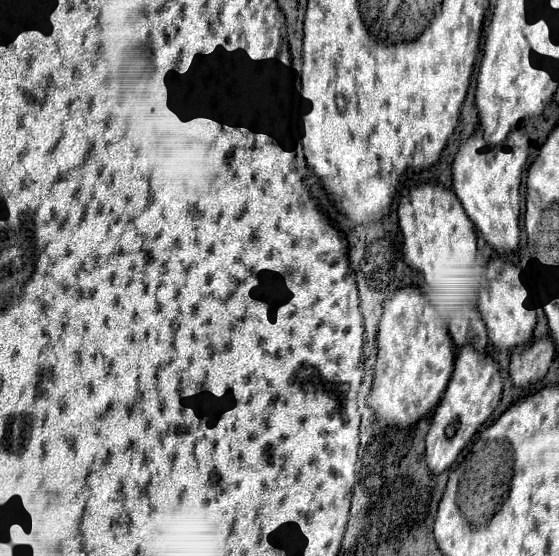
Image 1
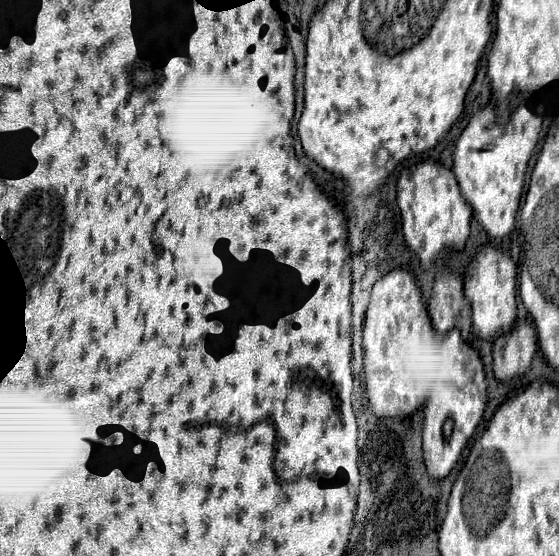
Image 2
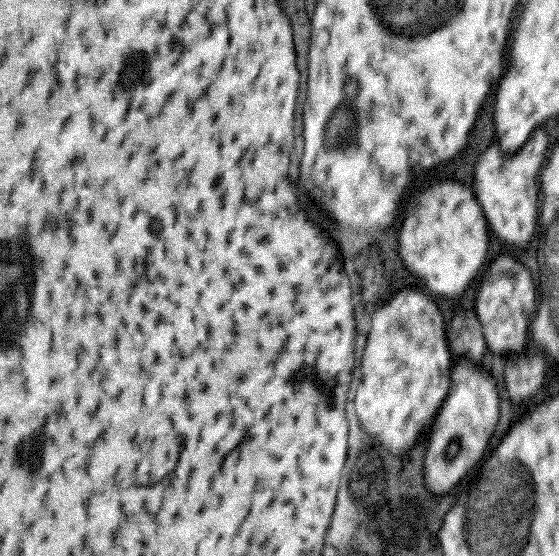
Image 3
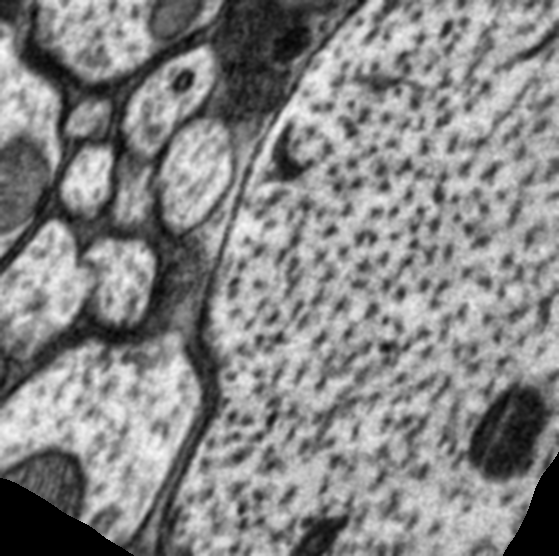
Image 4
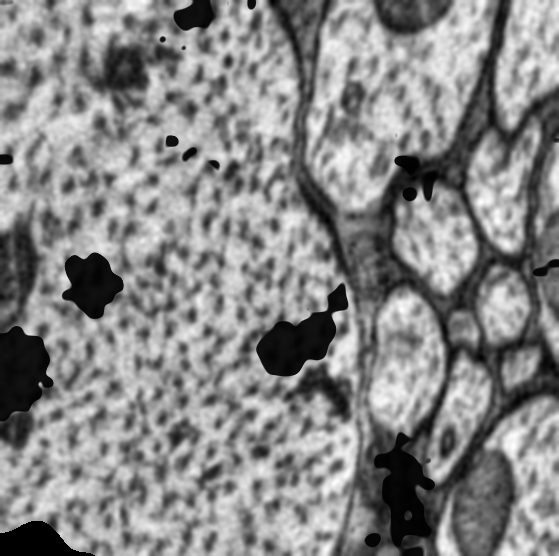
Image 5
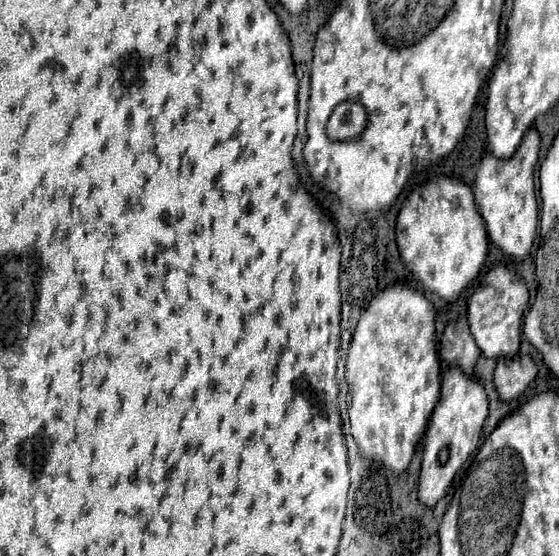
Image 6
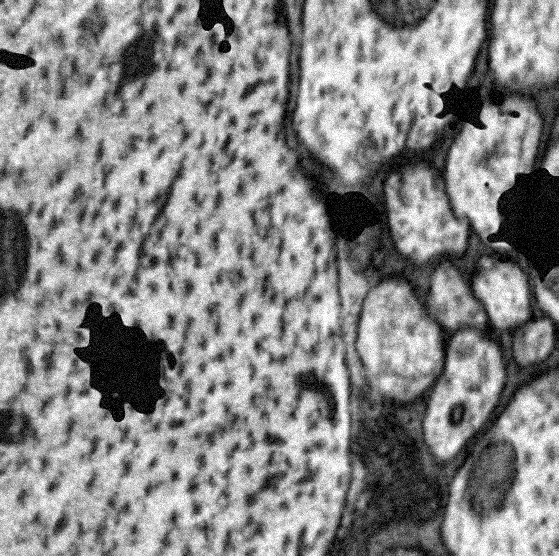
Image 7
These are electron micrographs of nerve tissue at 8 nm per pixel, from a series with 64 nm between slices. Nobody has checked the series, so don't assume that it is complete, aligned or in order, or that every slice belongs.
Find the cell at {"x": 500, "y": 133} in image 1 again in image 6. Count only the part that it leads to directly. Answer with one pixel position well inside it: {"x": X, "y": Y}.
{"x": 546, "y": 32}

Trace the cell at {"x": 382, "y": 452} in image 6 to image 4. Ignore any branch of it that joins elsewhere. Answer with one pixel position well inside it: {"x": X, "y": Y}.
{"x": 196, "y": 170}

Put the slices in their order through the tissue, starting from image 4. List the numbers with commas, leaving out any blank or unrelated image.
4, 7, 2, 1, 5, 3, 6

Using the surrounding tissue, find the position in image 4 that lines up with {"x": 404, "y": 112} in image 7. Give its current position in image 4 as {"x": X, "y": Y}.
{"x": 98, "y": 374}

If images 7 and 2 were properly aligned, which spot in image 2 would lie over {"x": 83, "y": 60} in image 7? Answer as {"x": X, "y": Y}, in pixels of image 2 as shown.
{"x": 85, "y": 71}

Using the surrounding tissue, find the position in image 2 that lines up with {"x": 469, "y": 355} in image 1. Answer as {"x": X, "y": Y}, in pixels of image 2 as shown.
{"x": 452, "y": 353}

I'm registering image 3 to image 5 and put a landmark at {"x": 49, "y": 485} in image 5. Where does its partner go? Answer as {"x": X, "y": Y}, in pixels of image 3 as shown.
{"x": 63, "y": 512}

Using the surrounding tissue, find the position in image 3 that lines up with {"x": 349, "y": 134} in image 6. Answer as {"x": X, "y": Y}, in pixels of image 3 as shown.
{"x": 347, "y": 143}

